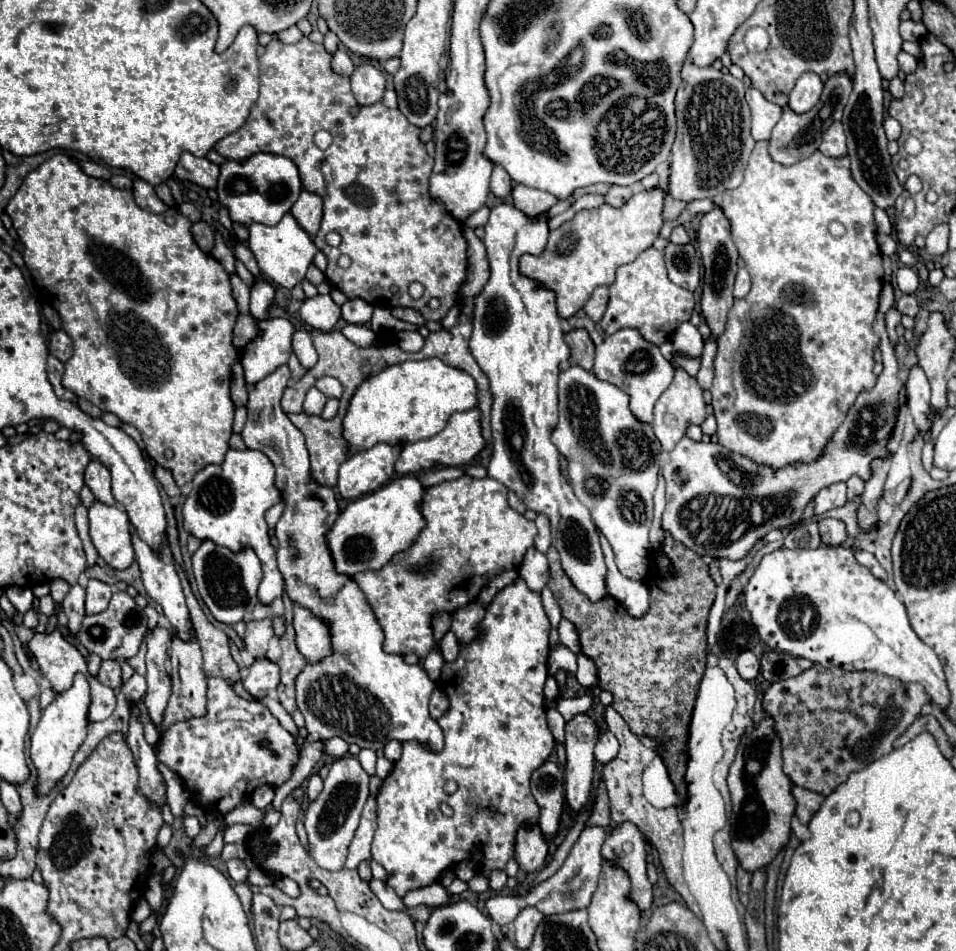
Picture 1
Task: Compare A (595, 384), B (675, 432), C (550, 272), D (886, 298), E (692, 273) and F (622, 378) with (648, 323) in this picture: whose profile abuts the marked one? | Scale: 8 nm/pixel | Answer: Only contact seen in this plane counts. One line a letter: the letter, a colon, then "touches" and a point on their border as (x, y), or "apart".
A: apart
B: apart
C: touches (629, 262)
D: apart
E: touches (669, 276)
F: touches (639, 331)

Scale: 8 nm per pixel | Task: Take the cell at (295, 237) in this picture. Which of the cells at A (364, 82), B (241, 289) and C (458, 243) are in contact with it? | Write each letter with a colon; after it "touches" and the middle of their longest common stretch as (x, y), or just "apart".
A: apart
B: apart
C: touches (315, 245)

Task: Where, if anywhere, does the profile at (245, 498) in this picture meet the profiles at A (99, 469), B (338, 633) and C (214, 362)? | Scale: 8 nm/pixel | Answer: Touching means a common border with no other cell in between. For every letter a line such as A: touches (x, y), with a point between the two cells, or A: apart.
A: apart
B: touches (273, 467)
C: touches (207, 464)

